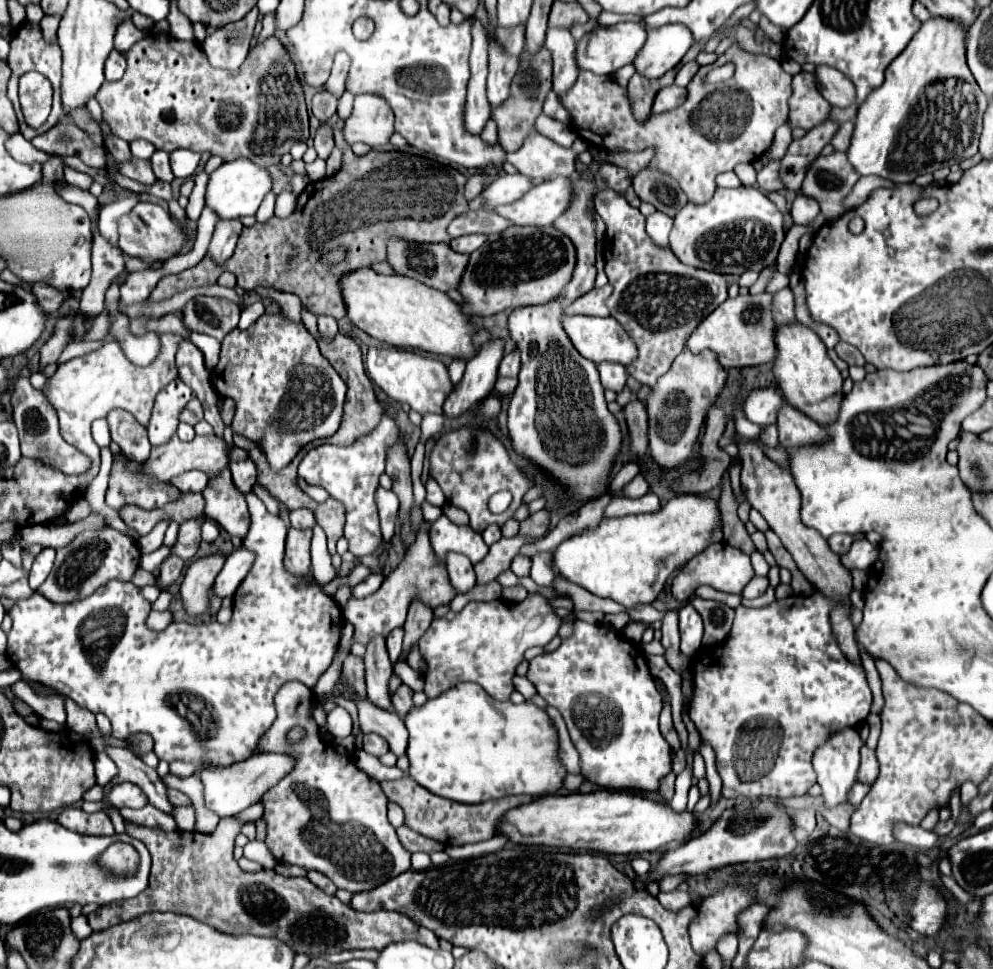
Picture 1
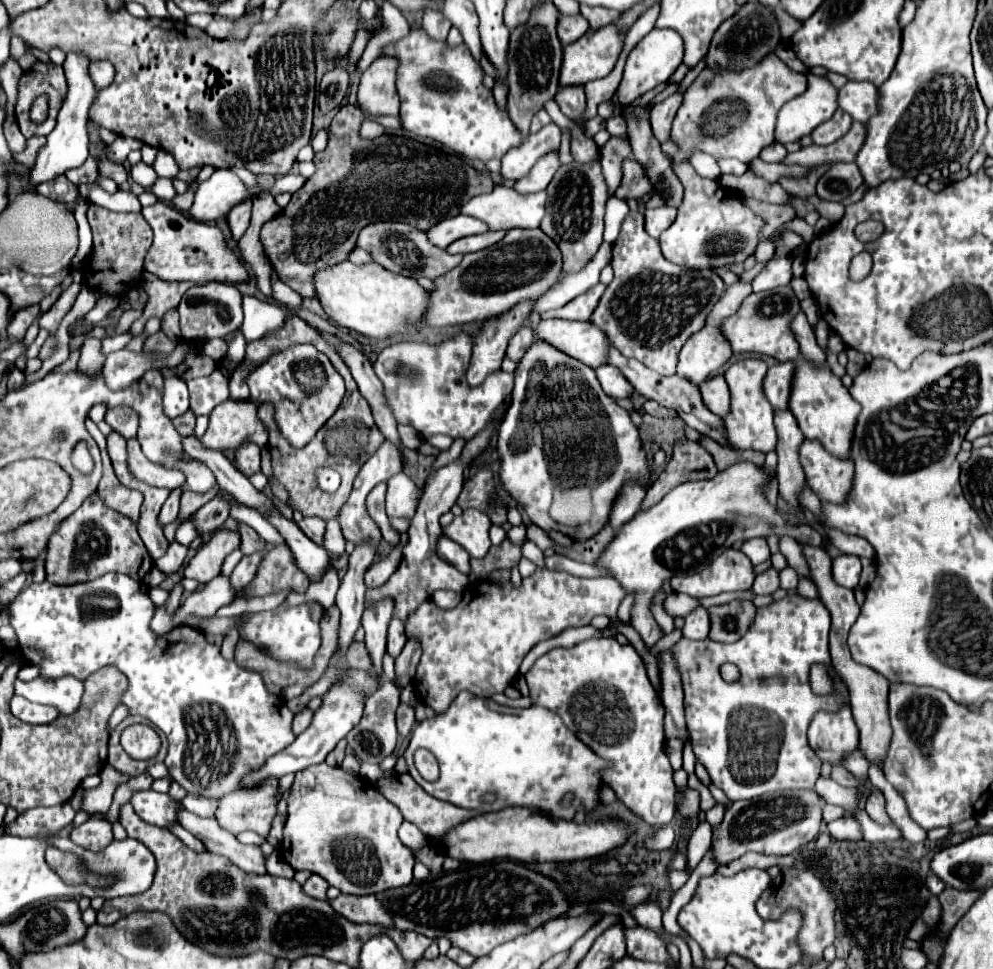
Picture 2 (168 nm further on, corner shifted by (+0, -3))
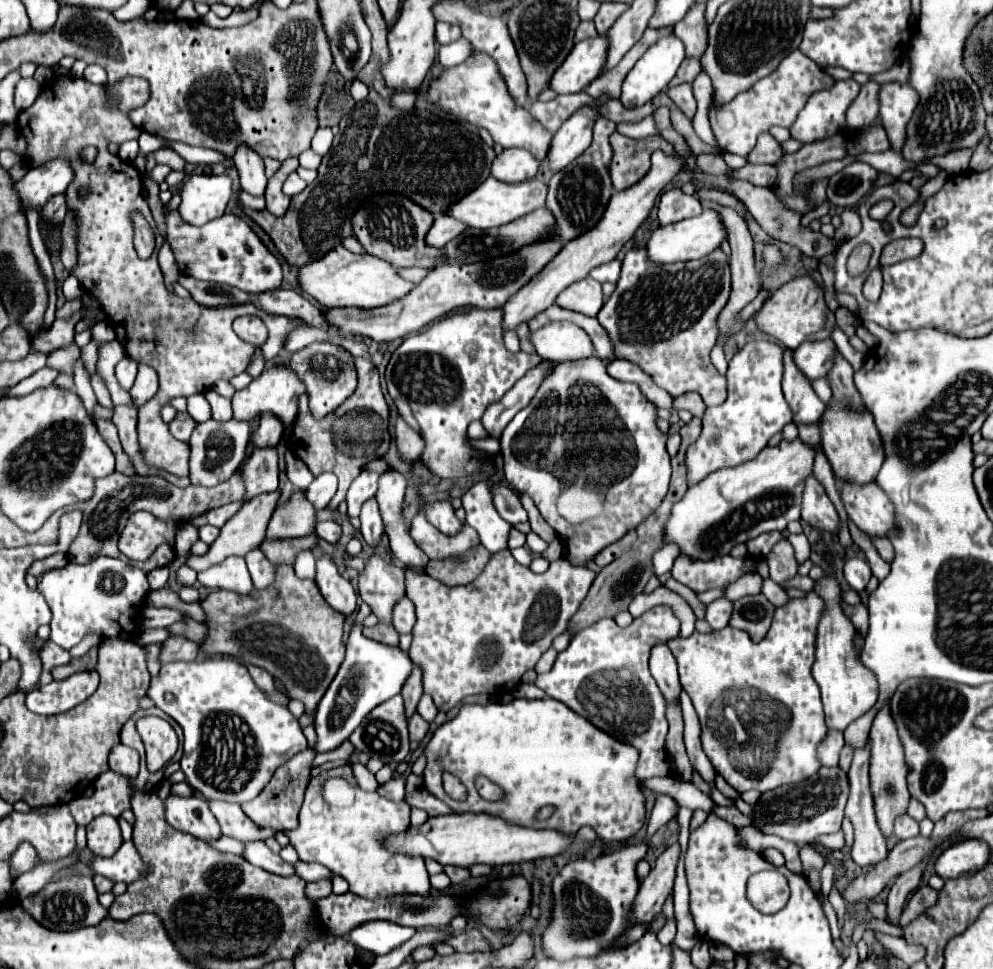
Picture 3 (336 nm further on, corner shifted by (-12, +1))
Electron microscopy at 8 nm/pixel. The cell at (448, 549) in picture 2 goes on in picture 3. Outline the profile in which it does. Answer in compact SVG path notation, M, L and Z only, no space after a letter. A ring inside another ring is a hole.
M435 500L435 502L425 502L423 504L423 514L427 516L427 522L439 528L445 534L457 534L461 530L461 522L455 516L455 510L451 502L447 500Z

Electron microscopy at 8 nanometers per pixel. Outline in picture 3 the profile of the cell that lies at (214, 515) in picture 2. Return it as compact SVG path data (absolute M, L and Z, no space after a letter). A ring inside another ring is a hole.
M257 448L241 466L247 494L245 498L277 490L279 486L279 454L277 448Z

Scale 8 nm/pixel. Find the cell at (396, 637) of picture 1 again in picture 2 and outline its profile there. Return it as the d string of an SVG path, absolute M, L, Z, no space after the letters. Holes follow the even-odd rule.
M393 618L389 624L389 634L387 634L387 654L397 658L405 646L405 642L407 642L405 626L403 626L403 622L395 622L395 618Z

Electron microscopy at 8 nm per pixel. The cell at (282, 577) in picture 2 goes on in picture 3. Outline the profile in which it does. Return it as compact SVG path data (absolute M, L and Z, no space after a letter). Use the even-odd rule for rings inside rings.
M281 566L277 568L277 580L267 590L253 590L251 594L237 594L229 590L217 590L211 592L203 602L201 608L207 616L205 626L205 640L201 644L201 650L207 656L213 654L225 654L233 656L243 664L253 664L263 670L267 670L285 690L289 700L299 700L305 704L307 714L315 714L319 700L323 698L325 690L329 688L331 680L335 678L343 654L343 624L345 616L327 606L325 598L321 596L317 584L313 580L301 580L295 576L293 568Z

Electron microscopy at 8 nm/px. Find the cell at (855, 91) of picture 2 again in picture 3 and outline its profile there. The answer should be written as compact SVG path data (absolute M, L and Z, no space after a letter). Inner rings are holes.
M889 82L883 84L879 92L879 104L879 116L883 120L883 128L887 130L891 148L901 152L907 140L907 124L919 104L919 94L911 84Z

